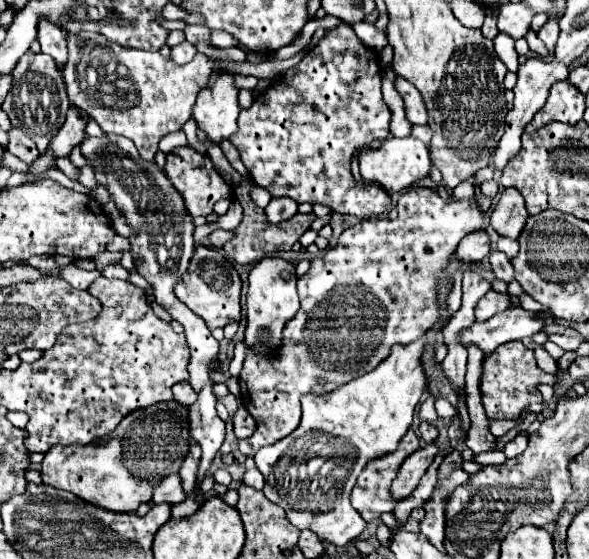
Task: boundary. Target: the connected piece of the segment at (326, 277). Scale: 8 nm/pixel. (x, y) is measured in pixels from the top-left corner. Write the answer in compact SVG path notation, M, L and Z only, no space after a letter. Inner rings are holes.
M407 189L407 191L403 191L401 197L399 197L399 203L397 203L397 211L399 211L399 215L393 221L391 219L363 219L363 221L359 221L355 227L343 231L343 235L339 237L339 245L335 249L329 249L321 257L315 257L311 261L309 271L297 281L297 289L299 289L299 295L301 295L301 311L285 325L285 329L283 329L283 333L285 333L283 349L279 349L279 357L275 357L275 361L267 361L267 357L255 357L253 353L247 353L245 363L243 363L243 371L241 371L241 377L239 377L239 385L241 385L243 405L251 413L251 417L257 421L257 429L255 429L255 433L251 437L239 441L239 451L245 457L253 457L261 447L273 445L275 441L279 441L279 439L283 439L283 437L287 437L289 433L295 431L295 427L299 425L299 411L301 411L299 399L301 399L301 395L305 395L305 393L325 395L325 393L331 393L337 387L349 383L351 379L361 377L363 373L373 371L383 359L387 359L387 355L391 353L391 347L393 345L409 345L409 343L417 341L427 329L431 329L441 319L441 309L439 309L439 303L437 303L437 281L447 271L447 267L449 267L449 255L457 249L459 241L465 235L469 235L469 233L473 233L473 231L477 231L477 229L483 227L485 213L479 209L475 197L469 199L469 201L465 201L465 199L461 199L461 201L459 199L453 199L451 203L445 203L431 189ZM317 377L327 379L327 385L321 387L317 383Z

